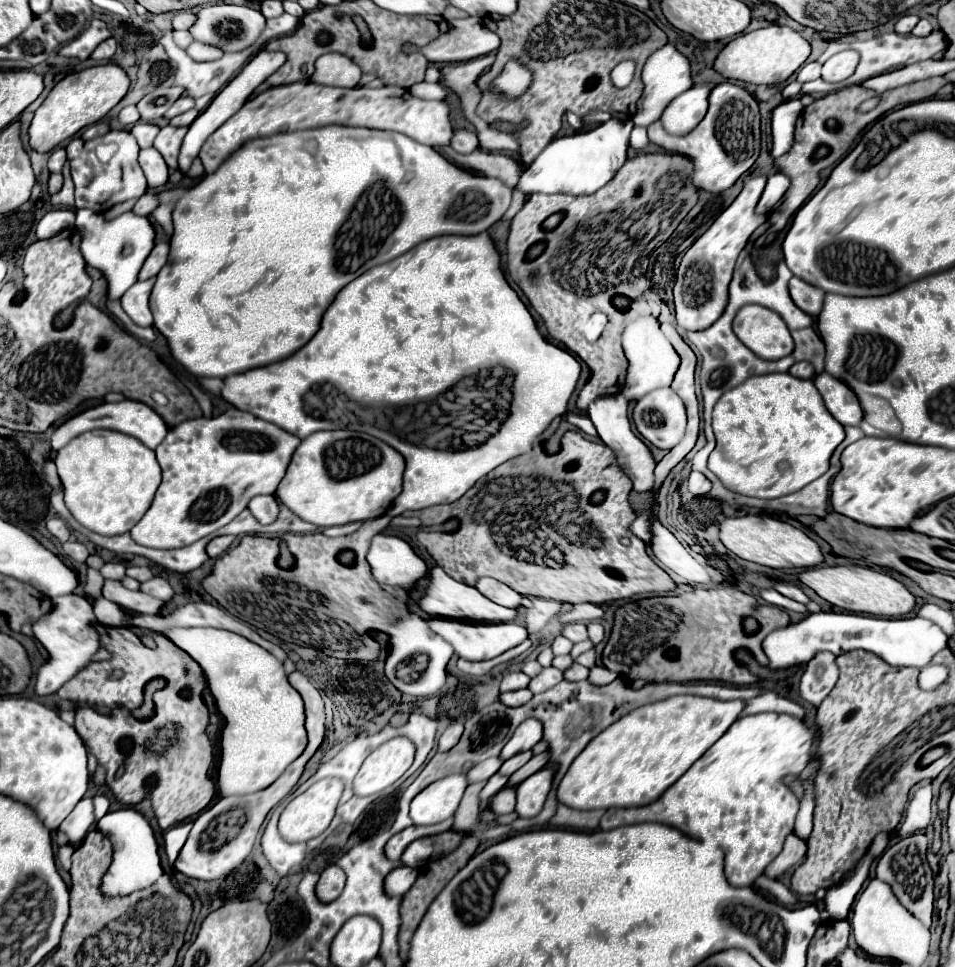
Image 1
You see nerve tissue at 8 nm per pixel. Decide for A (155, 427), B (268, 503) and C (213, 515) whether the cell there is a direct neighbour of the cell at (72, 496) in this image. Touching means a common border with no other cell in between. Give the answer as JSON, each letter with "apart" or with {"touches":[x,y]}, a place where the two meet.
{"A":{"touches":[108,430]},"B":"apart","C":{"touches":[156,489]}}

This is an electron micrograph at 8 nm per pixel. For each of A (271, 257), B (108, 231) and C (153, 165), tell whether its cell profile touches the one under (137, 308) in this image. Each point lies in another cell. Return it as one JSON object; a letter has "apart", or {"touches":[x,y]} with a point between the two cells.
{"A":{"touches":[148,303]},"B":{"touches":[128,288]},"C":"apart"}

